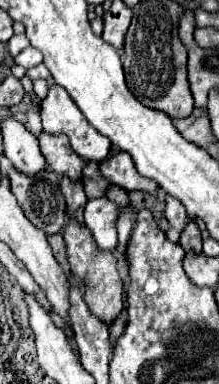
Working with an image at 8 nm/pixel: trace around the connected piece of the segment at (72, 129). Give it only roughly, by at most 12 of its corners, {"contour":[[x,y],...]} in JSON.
{"contour":[[59,86],[41,100],[45,132],[63,132],[75,154],[103,160],[109,138]]}

